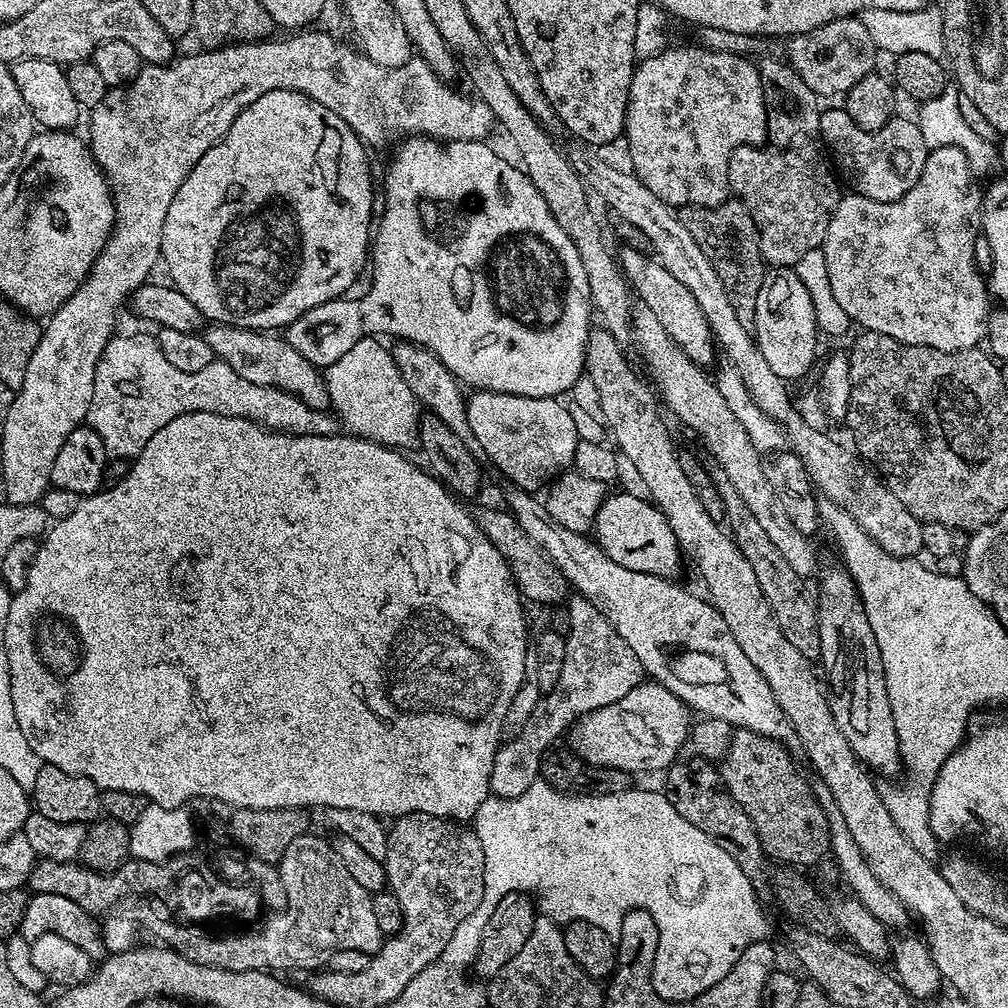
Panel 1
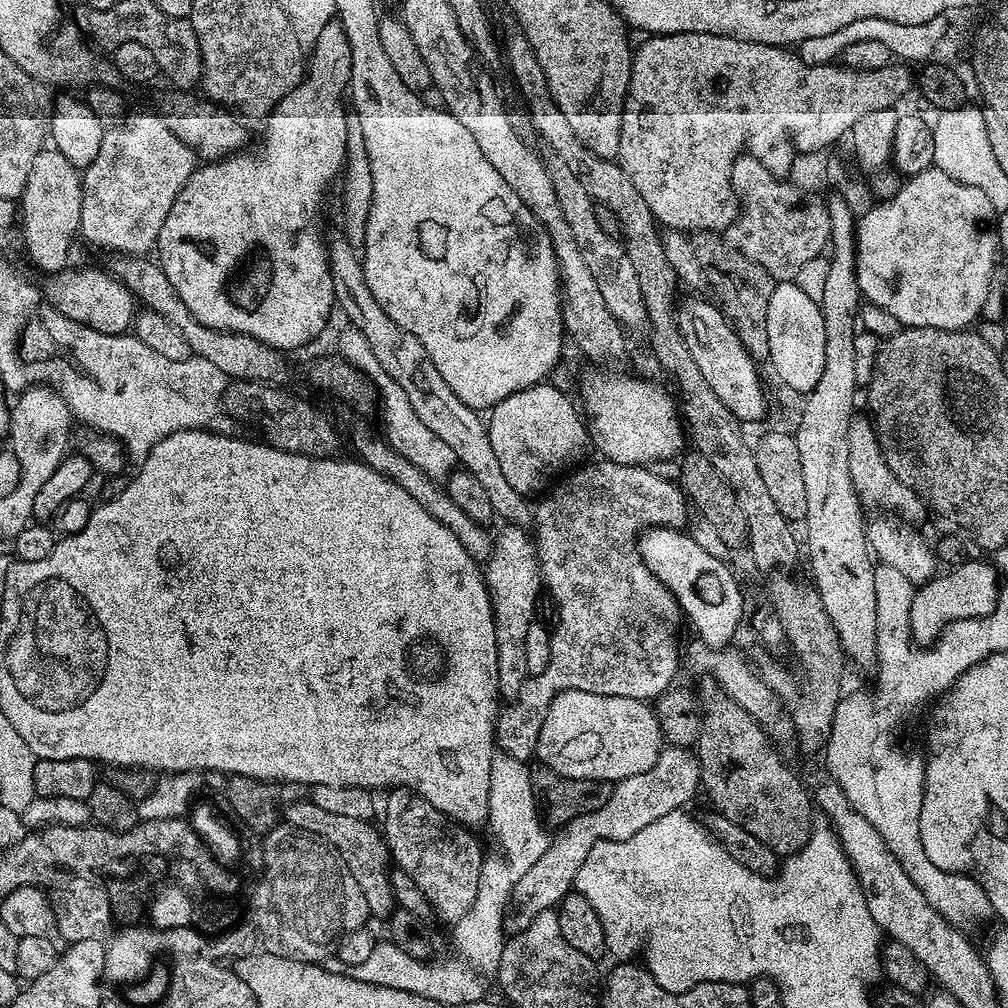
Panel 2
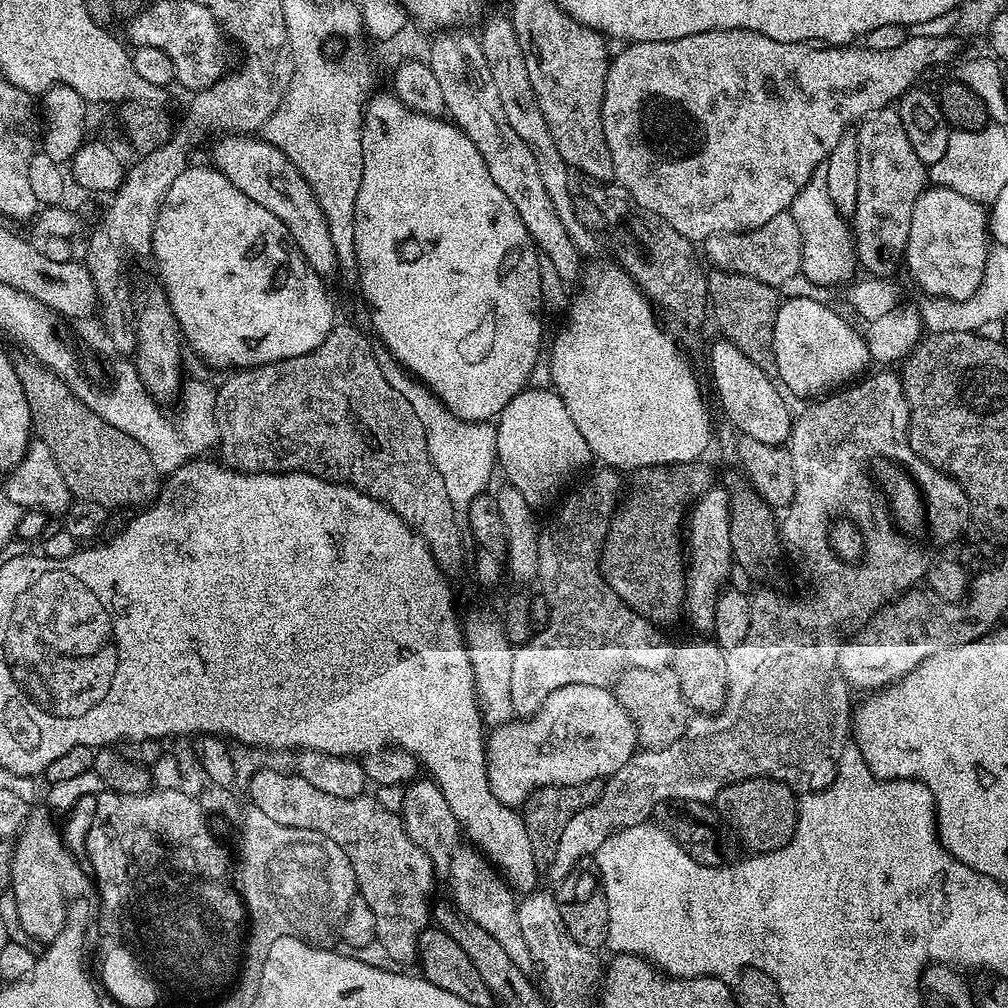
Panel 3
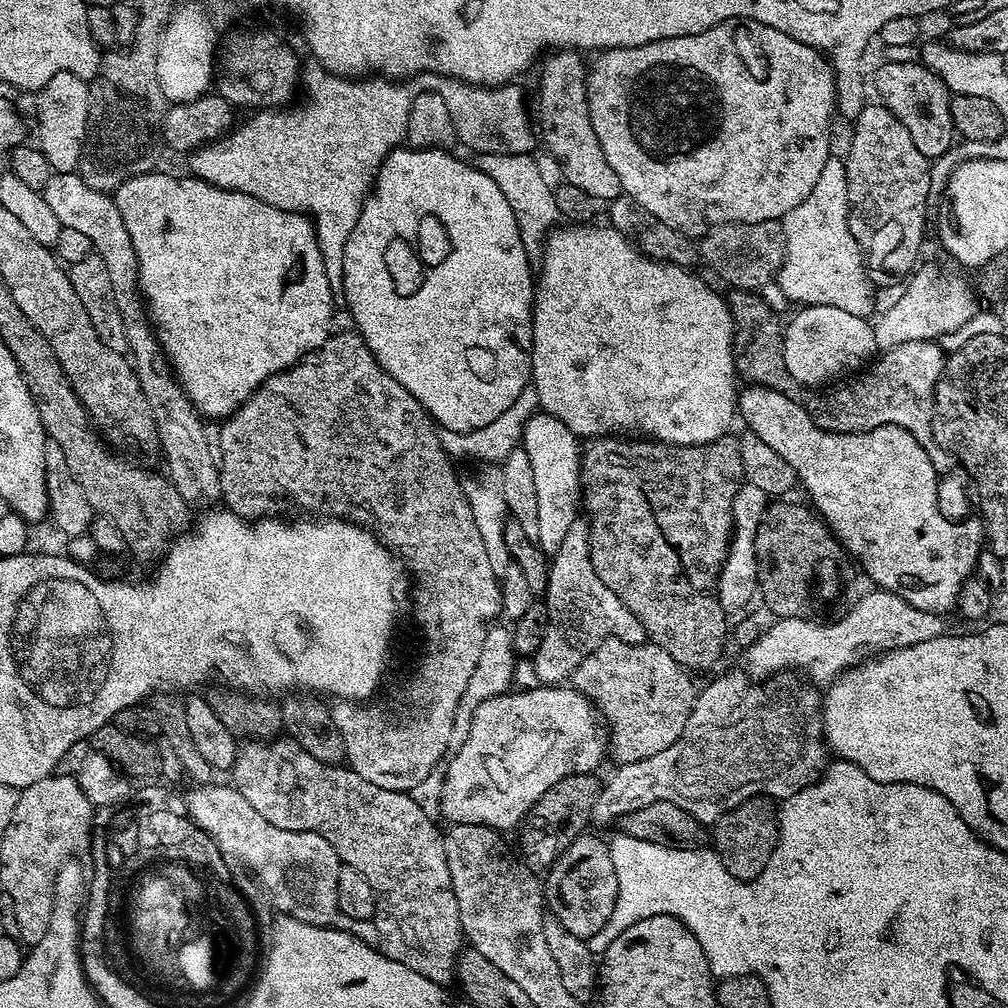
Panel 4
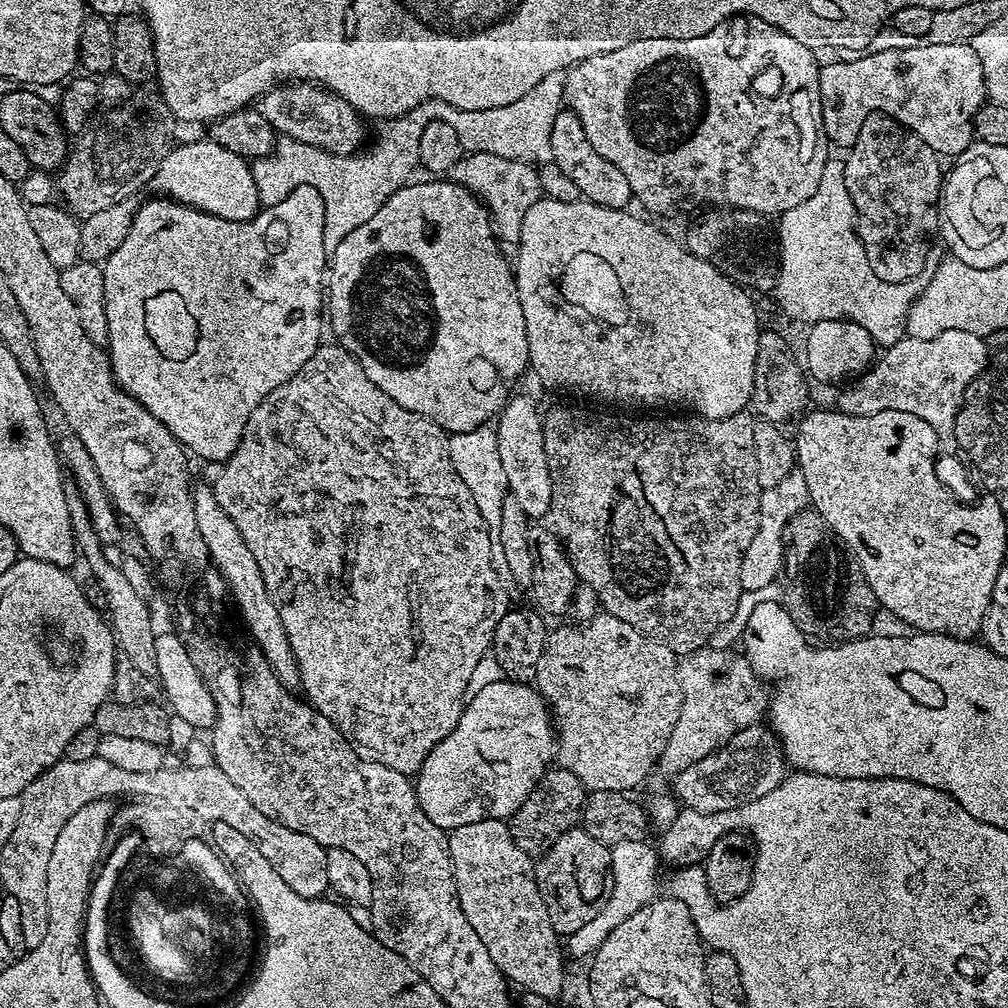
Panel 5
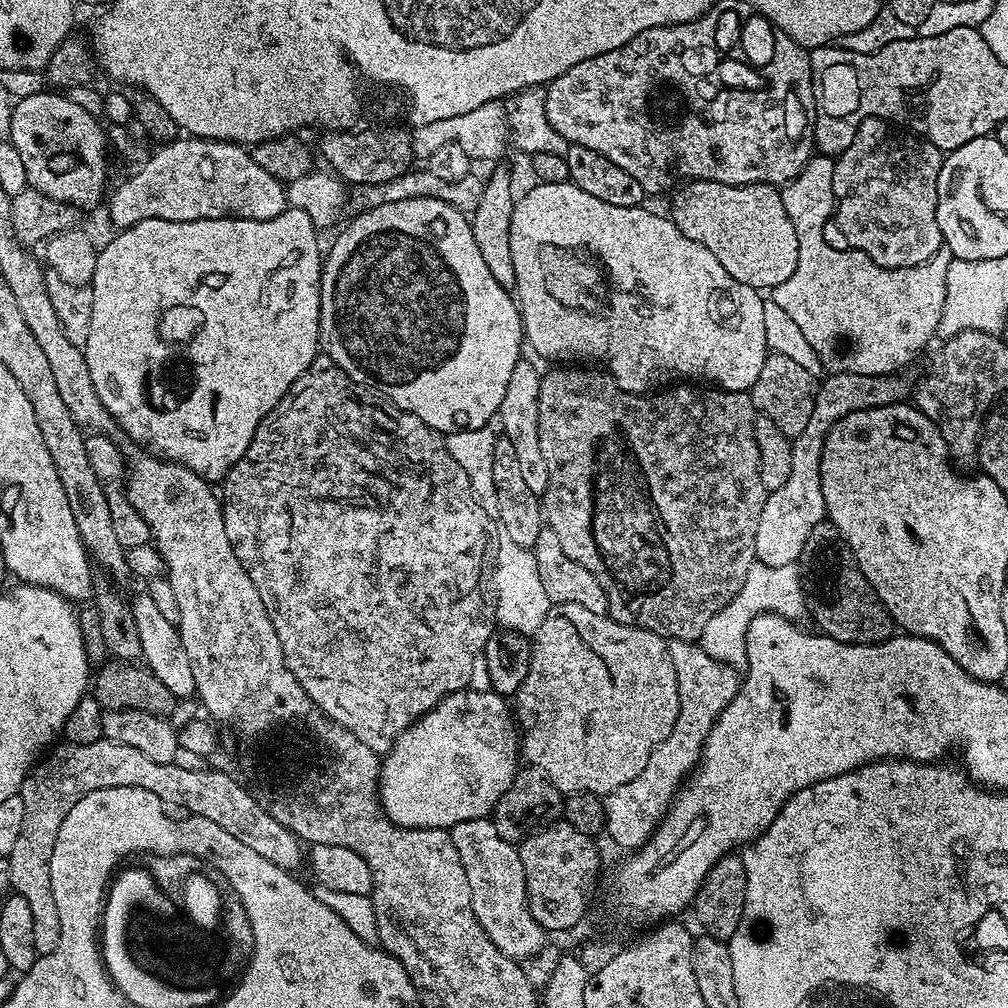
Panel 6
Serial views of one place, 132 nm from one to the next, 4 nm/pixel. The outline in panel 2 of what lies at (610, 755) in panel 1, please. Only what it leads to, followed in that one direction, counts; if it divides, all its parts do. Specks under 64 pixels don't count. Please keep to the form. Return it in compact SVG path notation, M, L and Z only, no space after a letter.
M567 688L546 710L535 759L566 778L619 782L646 774L665 747L664 732L651 703Z

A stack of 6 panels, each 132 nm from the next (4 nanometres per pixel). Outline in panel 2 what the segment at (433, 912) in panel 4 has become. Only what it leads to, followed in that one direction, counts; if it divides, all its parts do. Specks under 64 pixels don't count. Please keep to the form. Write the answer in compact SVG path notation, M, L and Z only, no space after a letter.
M311 799L296 800L282 812L283 819L292 827L309 832L331 844L342 854L342 858L350 866L350 874L354 874L354 882L362 886L362 894L366 898L366 906L373 917L387 918L394 911L392 895L392 877L390 875L390 853L379 827L375 823L358 818L345 818L342 814L330 814L330 810L322 810L322 806L313 804Z

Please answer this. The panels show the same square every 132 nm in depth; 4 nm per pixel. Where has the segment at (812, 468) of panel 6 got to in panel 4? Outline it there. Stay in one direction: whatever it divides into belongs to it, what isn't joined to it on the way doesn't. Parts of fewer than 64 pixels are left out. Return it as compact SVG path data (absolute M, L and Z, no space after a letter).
M747 482L740 485L732 503L732 539L728 546L728 559L720 565L720 574L716 578L716 597L720 599L725 613L743 613L743 608L758 596L758 581L760 570L758 567L758 553L756 550L756 527L764 516L770 498L758 486Z

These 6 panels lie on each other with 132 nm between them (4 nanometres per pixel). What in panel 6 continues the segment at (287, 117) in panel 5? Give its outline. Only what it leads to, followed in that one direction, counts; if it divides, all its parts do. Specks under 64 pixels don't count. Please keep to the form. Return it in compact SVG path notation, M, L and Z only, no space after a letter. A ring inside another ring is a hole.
M368 126L363 130L328 130L320 140L320 152L324 155L325 162L329 164L327 167L343 180L345 185L390 182L390 178L398 178L413 167L414 153L407 131L395 132L392 129L395 127L380 126L375 132L372 128L375 127ZM364 130L365 132L360 132Z

